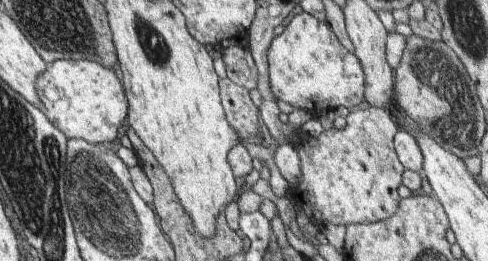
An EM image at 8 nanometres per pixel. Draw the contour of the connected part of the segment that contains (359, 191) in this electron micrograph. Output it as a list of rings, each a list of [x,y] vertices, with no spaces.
[[[370,106],[366,110],[352,111],[339,125],[323,131],[318,137],[300,133],[299,141],[292,142],[292,145],[298,150],[301,159],[303,181],[295,188],[288,188],[297,205],[307,212],[308,217],[346,226],[388,219],[394,215],[401,200],[397,189],[405,170],[396,155],[393,142],[398,130],[399,125],[392,121],[390,113],[384,108]]]

